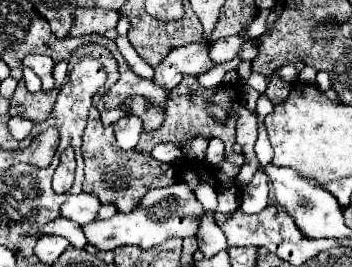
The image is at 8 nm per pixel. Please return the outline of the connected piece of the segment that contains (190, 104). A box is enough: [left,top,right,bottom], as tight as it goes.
[138,75,244,165]

